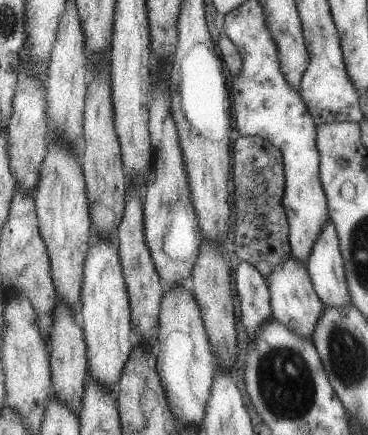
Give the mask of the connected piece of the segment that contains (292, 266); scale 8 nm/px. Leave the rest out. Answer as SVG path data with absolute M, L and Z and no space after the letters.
M286 258L278 266L272 268L272 272L266 276L267 288L269 292L271 318L286 326L290 332L312 340L312 332L316 326L316 320L320 318L324 306L320 298L316 296L305 264L300 264L294 258Z

